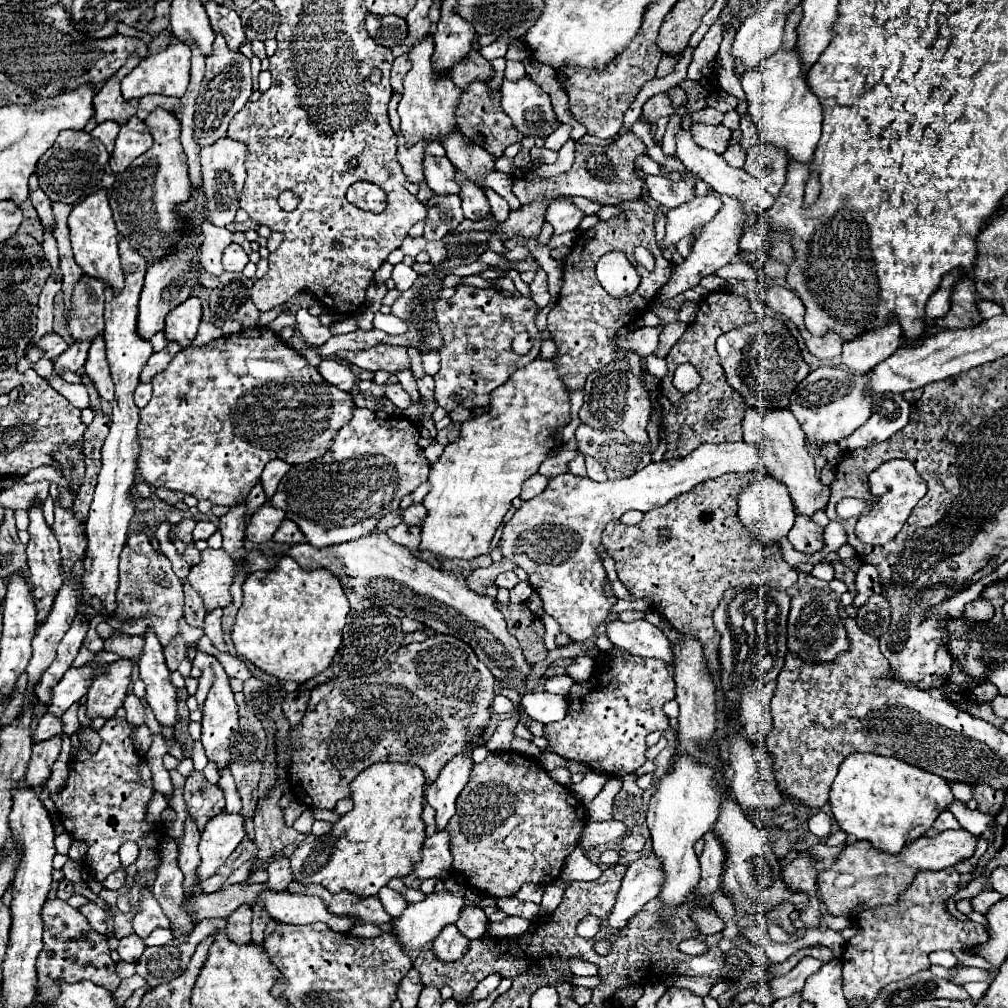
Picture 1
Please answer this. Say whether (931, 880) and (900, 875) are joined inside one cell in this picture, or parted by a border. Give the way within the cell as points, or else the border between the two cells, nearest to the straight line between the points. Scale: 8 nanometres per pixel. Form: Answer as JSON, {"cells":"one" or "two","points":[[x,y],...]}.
{"cells":"two","points":[[879,909],[886,905],[896,906],[900,902],[901,896],[906,892],[906,889],[914,882],[918,873],[954,868]]}

